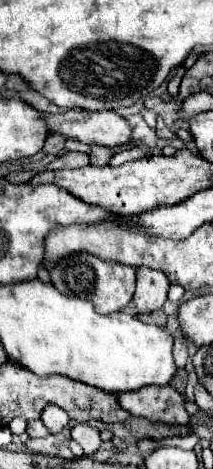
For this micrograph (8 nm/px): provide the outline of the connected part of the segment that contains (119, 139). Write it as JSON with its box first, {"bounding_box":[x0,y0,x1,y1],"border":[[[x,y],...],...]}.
{"bounding_box":[42,109,130,147],"border":[[[70,109],[60,115],[44,115],[42,119],[52,135],[60,133],[64,139],[76,139],[88,145],[118,147],[130,141],[130,125],[114,111]]]}

